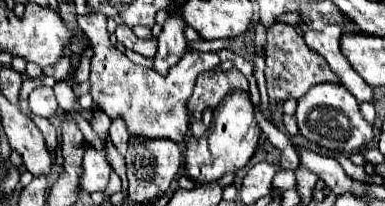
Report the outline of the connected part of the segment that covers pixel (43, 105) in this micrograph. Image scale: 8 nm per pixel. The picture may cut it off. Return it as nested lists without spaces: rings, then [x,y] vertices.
[[[39,87],[35,89],[31,95],[29,95],[29,109],[39,115],[39,117],[51,117],[57,113],[59,105],[55,101],[55,95],[53,95],[53,89],[51,87]]]

